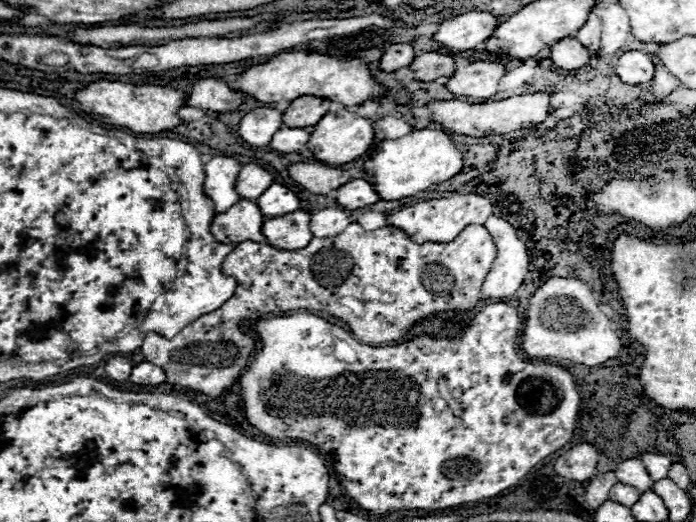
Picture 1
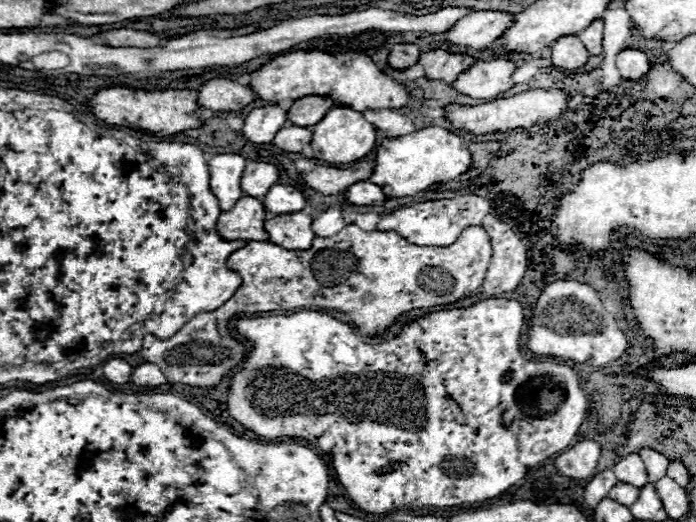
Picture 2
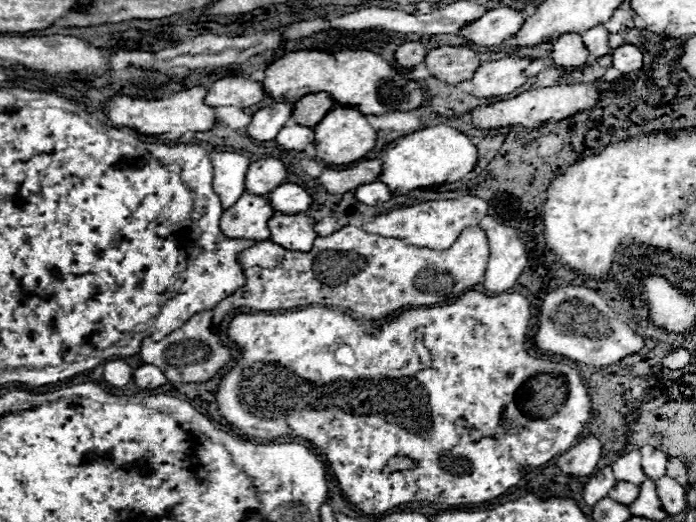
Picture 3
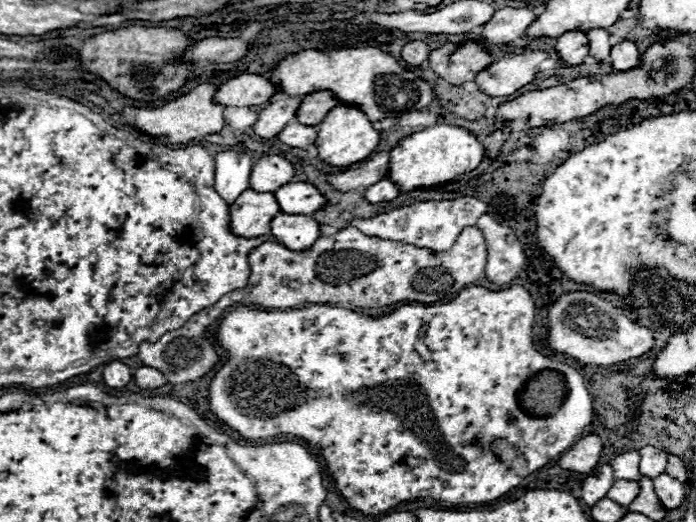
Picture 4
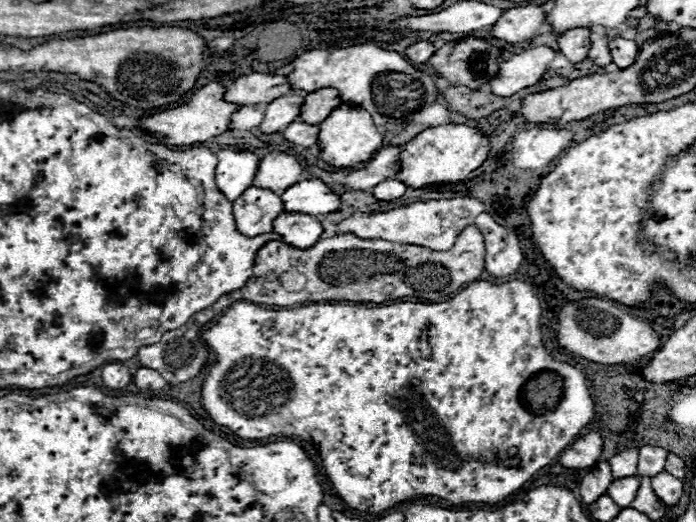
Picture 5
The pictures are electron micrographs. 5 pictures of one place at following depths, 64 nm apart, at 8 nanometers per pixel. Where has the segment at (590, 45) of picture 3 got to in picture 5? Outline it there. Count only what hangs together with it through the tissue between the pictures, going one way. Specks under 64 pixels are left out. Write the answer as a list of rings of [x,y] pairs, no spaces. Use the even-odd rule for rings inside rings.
[[[590,36],[592,40],[592,46],[590,46],[590,60],[596,64],[596,66],[608,66],[612,62],[610,58],[610,50],[608,50],[608,40],[604,36]]]

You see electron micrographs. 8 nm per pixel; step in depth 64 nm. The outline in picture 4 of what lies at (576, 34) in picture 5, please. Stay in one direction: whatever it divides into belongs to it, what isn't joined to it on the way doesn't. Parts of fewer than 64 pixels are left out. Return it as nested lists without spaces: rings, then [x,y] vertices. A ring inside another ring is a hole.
[[[572,30],[572,32],[566,32],[566,34],[558,36],[556,38],[556,54],[562,62],[566,62],[570,66],[584,64],[586,56],[588,56],[586,32]]]

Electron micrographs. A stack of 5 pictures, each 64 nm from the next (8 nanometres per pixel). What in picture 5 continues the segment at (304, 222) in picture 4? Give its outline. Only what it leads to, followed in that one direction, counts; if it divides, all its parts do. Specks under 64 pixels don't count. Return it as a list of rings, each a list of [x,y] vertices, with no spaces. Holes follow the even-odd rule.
[[[282,212],[274,220],[274,232],[282,236],[282,242],[304,250],[304,248],[314,246],[324,230],[322,230],[320,220],[314,216]]]

